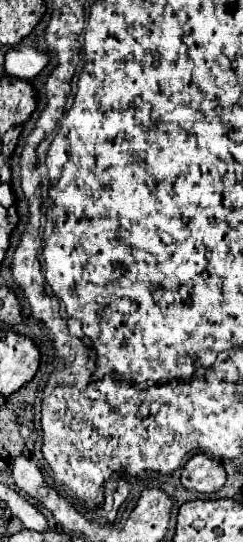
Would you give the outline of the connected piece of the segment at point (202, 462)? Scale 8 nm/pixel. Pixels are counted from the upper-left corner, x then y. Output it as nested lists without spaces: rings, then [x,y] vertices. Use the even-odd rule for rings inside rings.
[[[194,454],[182,468],[182,484],[188,490],[196,490],[196,492],[216,492],[224,486],[226,482],[226,472],[222,468],[222,464],[214,462],[210,456],[206,454]]]

